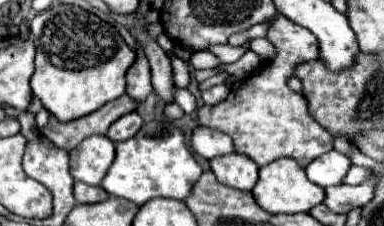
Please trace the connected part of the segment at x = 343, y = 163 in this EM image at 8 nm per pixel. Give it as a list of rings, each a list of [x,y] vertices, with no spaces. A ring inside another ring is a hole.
[[[331,150],[331,152],[319,156],[317,160],[313,160],[313,162],[305,168],[305,172],[307,172],[307,178],[309,178],[313,184],[317,184],[317,182],[327,182],[327,184],[317,184],[317,186],[325,188],[325,186],[341,184],[343,178],[345,178],[345,174],[347,174],[347,170],[349,170],[349,166],[351,166],[351,160],[349,160],[345,154],[341,154],[341,152],[337,152],[337,150]]]

